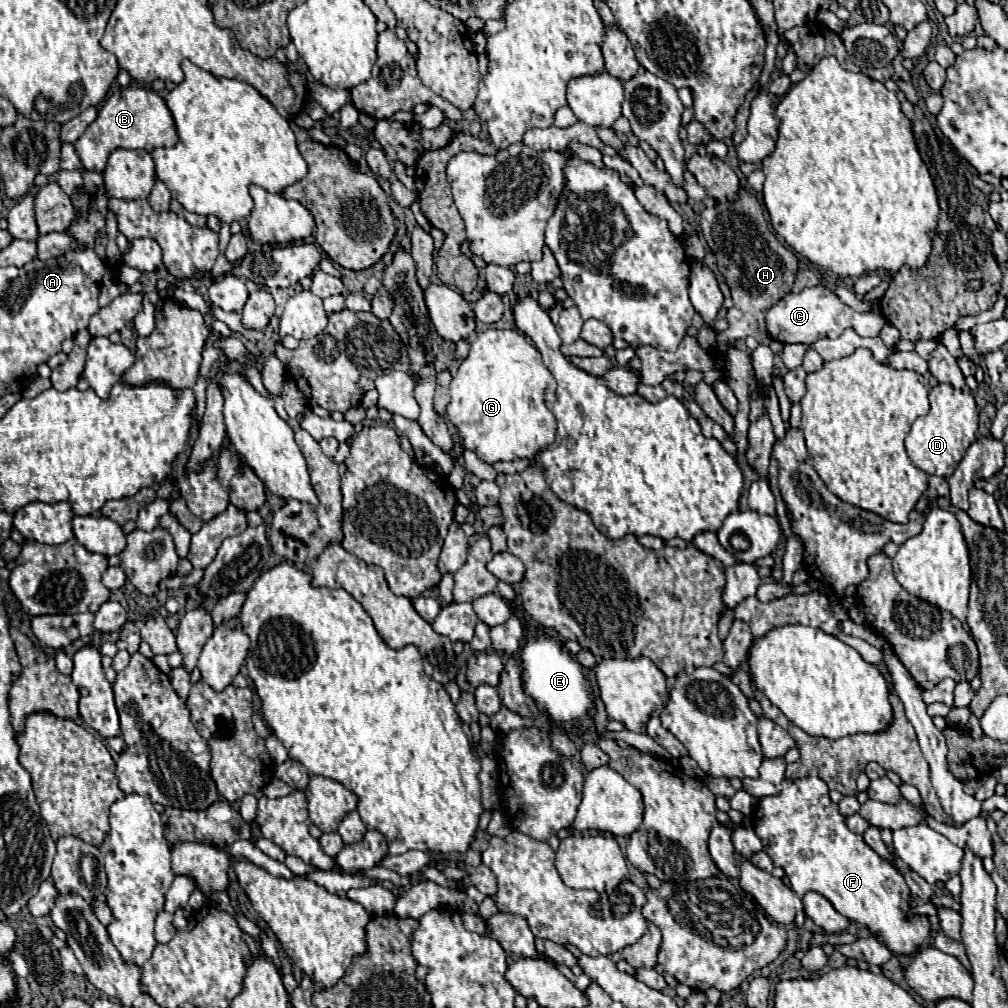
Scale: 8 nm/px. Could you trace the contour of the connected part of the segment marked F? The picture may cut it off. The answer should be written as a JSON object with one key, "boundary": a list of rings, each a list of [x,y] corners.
{"boundary":[[[794,778],[784,780],[782,790],[776,796],[766,796],[758,802],[758,808],[752,818],[754,832],[764,844],[764,852],[772,858],[774,866],[780,866],[788,880],[790,888],[804,896],[806,892],[818,892],[832,902],[832,906],[844,914],[846,918],[870,928],[876,932],[876,938],[888,946],[890,952],[896,954],[914,954],[930,936],[930,920],[926,916],[910,918],[906,912],[910,904],[910,890],[902,878],[902,874],[884,858],[880,858],[860,834],[854,834],[846,828],[846,818],[838,812],[838,804],[834,804],[828,796],[828,786],[822,778]]]}

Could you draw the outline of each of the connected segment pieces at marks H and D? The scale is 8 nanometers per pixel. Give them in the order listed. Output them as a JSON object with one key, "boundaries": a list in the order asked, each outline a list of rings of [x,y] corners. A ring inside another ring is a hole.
{"boundaries":[[[[740,190],[738,200],[734,202],[718,202],[712,210],[706,208],[700,214],[700,228],[734,300],[734,306],[726,314],[728,330],[718,334],[718,344],[732,346],[746,336],[754,336],[760,344],[770,344],[772,338],[766,330],[764,316],[768,308],[792,290],[798,272],[798,258],[768,230],[758,200],[746,190]],[[750,316],[758,320],[760,330],[750,330]]],[[[938,384],[930,390],[930,412],[922,418],[916,418],[906,436],[906,452],[912,464],[922,472],[948,478],[966,454],[968,446],[976,440],[976,432],[978,410],[972,394],[956,390],[950,384]]]]}

